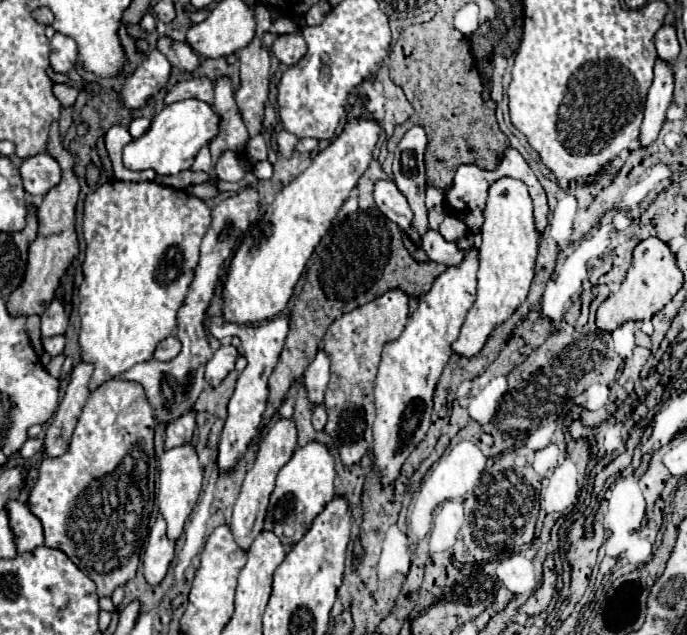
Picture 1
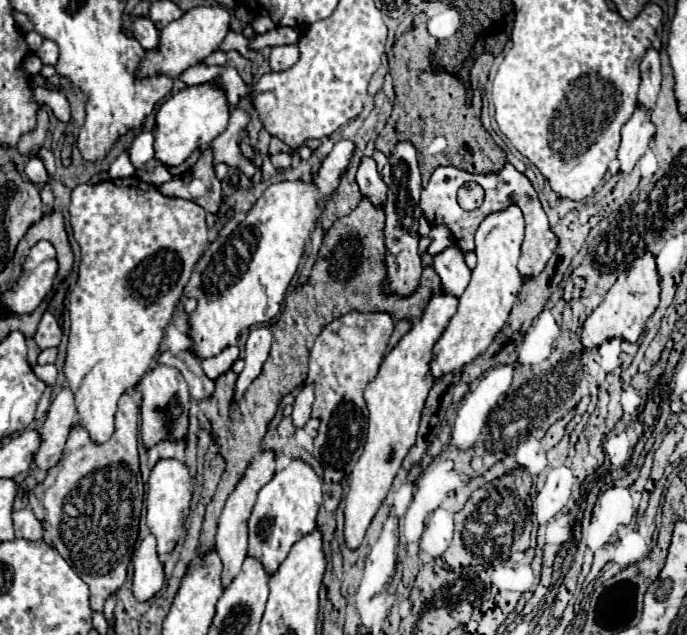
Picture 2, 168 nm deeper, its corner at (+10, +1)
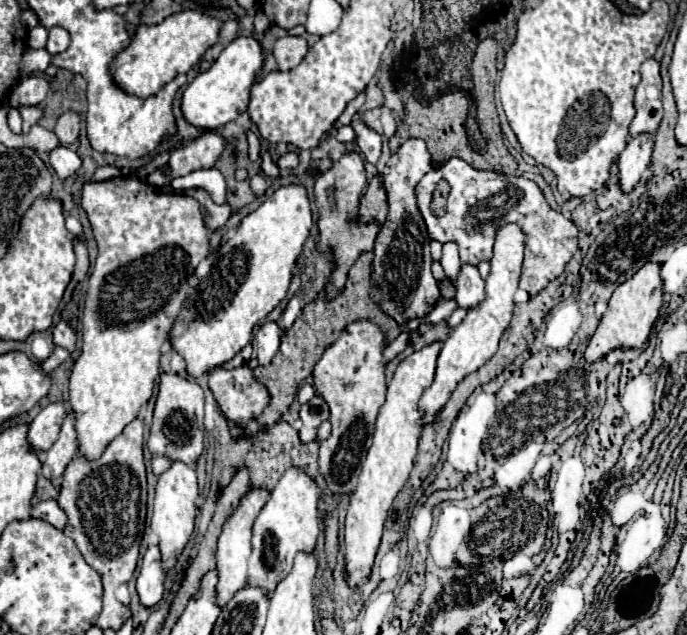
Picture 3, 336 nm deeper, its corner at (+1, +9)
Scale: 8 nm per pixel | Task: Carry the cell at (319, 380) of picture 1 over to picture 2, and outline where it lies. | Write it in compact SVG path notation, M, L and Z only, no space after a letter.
M305 385L301 389L301 393L295 397L295 403L293 403L293 425L297 429L305 427L305 423L311 419L311 405L313 405L313 399L315 399L315 393L313 393L313 385Z

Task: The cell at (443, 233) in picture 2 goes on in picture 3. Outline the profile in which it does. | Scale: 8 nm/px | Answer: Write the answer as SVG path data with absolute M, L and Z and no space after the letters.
M446 241L446 245L442 245L442 259L440 259L444 273L456 281L456 275L460 271L460 257L458 257L458 245L454 245L454 241Z

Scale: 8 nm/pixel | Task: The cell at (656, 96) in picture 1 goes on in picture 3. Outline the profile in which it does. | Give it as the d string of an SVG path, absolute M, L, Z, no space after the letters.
M642 133L642 137L632 137L626 145L626 149L620 153L620 187L622 191L630 191L646 171L650 157L652 157L652 135Z

